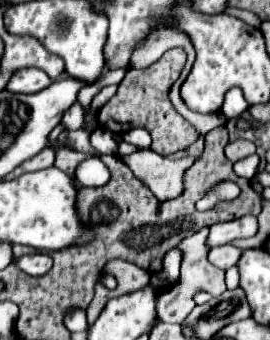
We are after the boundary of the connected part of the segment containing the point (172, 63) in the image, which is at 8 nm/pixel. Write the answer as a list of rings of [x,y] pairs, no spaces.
[[[167,50],[155,64],[151,64],[145,70],[129,68],[123,82],[119,84],[117,94],[99,110],[97,116],[99,124],[107,130],[121,135],[133,128],[145,128],[153,138],[151,150],[157,154],[163,154],[163,156],[189,148],[199,138],[199,134],[185,118],[181,118],[175,112],[175,108],[171,106],[171,102],[167,98],[167,92],[169,92],[171,84],[179,78],[183,66],[185,66],[185,52]]]

